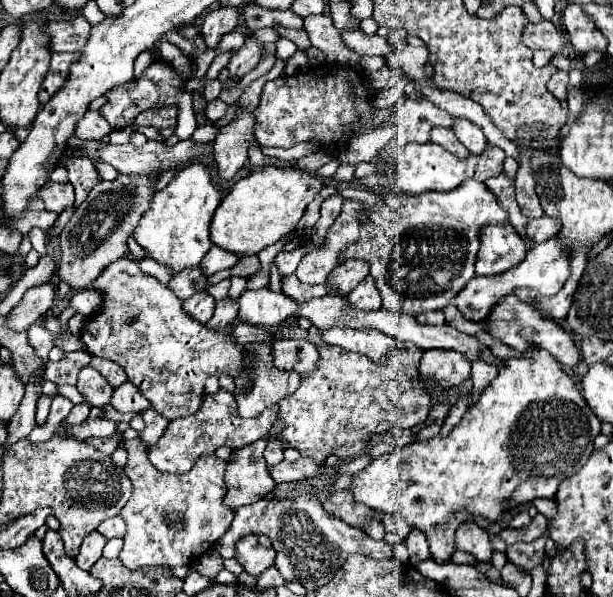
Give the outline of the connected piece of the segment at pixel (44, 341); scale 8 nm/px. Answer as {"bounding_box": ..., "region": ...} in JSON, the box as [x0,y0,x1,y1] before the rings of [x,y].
{"bounding_box":[28,323,54,371],"region":[[[34,323],[28,329],[28,343],[34,347],[36,355],[42,359],[40,371],[44,371],[44,365],[48,363],[48,353],[54,347],[52,345],[52,335],[48,335],[48,331],[44,331],[44,327],[40,327],[40,323]]]}

